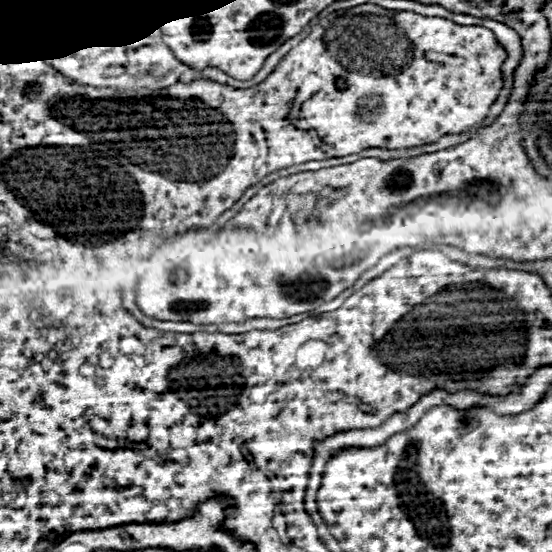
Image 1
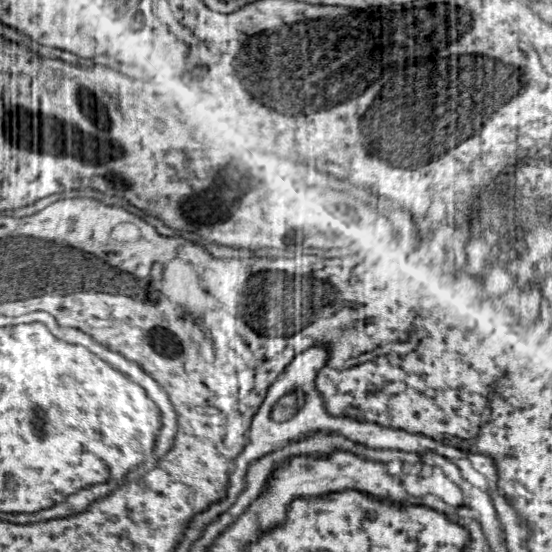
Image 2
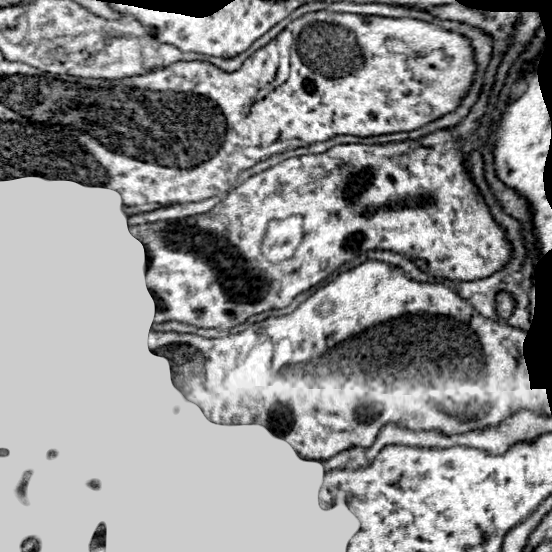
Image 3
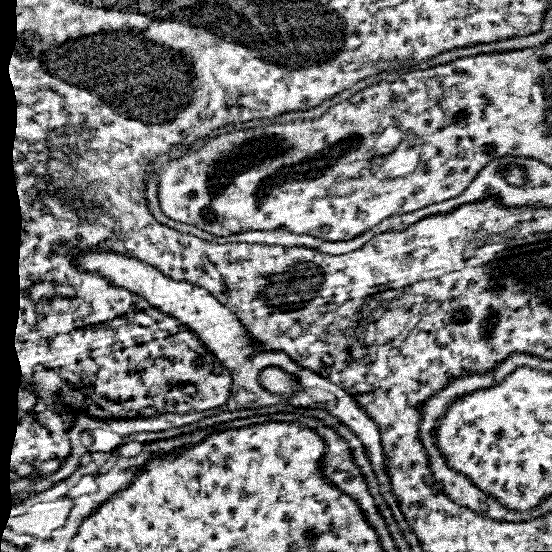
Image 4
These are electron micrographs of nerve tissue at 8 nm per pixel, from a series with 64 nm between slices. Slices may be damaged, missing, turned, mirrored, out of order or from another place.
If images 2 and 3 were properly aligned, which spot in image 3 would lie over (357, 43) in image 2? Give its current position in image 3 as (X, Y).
(118, 111)

